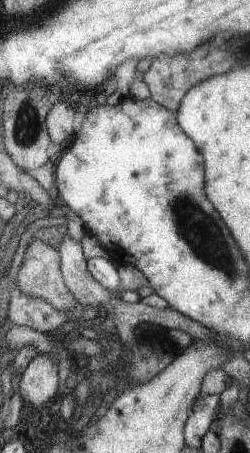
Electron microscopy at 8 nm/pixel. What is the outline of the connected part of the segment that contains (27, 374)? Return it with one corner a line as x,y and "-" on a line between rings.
49,353
36,355
22,374
18,384
26,403
40,409
58,388
58,360

